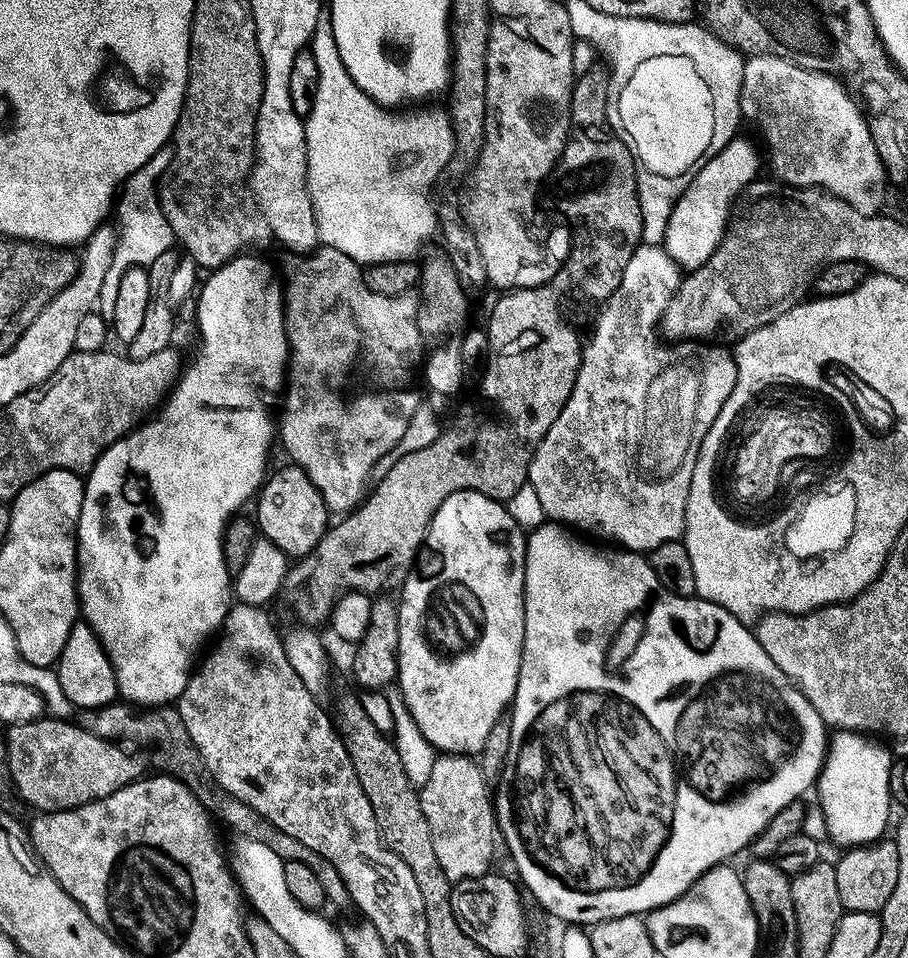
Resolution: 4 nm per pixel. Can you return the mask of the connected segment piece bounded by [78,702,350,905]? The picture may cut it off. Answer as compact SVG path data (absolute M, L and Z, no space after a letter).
M113 702L98 708L81 709L78 714L78 716L80 715L78 724L79 727L106 740L116 742L122 740L120 738L123 737L130 742L138 742L145 744L148 748L153 748L156 751L157 762L164 767L161 769L175 780L181 780L182 783L187 784L195 792L200 803L208 808L211 815L221 825L224 823L226 827L233 828L237 832L235 834L237 837L262 842L262 846L270 846L270 850L274 850L274 854L278 854L283 860L306 862L306 866L310 866L310 870L314 870L314 874L318 874L329 905L344 903L347 905L349 903L350 897L346 886L342 882L338 870L334 870L334 866L330 866L330 858L322 858L322 854L318 854L318 850L310 850L310 846L302 846L302 842L298 842L298 838L290 838L290 834L282 834L282 830L278 830L278 826L274 826L266 818L262 818L262 814L258 814L250 806L246 806L246 802L234 798L225 788L214 783L212 775L208 773L208 767L204 764L202 754L198 754L175 707L148 706L143 709L144 714L132 714L132 711L134 711L133 707L126 702Z

